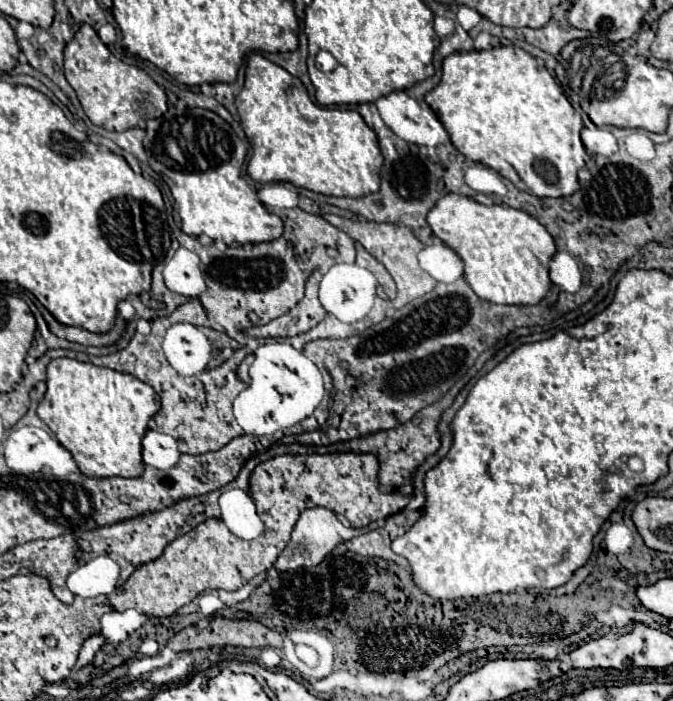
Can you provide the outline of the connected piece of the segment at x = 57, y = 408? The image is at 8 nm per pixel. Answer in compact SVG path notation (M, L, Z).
M56 358L48 364L48 392L38 416L56 434L58 442L72 454L78 470L90 478L138 478L144 470L142 438L150 418L160 410L156 392L132 374L112 368Z

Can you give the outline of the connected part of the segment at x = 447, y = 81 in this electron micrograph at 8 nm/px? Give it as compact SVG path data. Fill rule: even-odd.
M498 46L480 52L454 52L444 60L440 84L430 90L424 100L436 112L450 134L452 144L466 156L466 160L480 162L496 170L516 188L540 198L566 198L580 188L576 174L584 166L586 156L580 140L582 118L566 100L562 88L550 76L544 62L530 56L522 48Z

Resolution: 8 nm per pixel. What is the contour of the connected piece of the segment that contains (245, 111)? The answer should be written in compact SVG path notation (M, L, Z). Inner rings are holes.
M260 54L248 58L246 82L236 98L242 130L252 144L248 176L260 184L290 182L326 194L362 198L380 190L382 154L376 132L356 110L316 106L304 84Z

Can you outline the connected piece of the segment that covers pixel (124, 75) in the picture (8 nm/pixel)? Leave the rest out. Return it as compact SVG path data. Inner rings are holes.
M82 24L74 38L66 44L64 72L66 80L76 90L86 116L92 124L106 130L124 132L138 126L140 118L160 118L166 112L166 94L158 88L158 84L144 70L114 58L90 24Z

